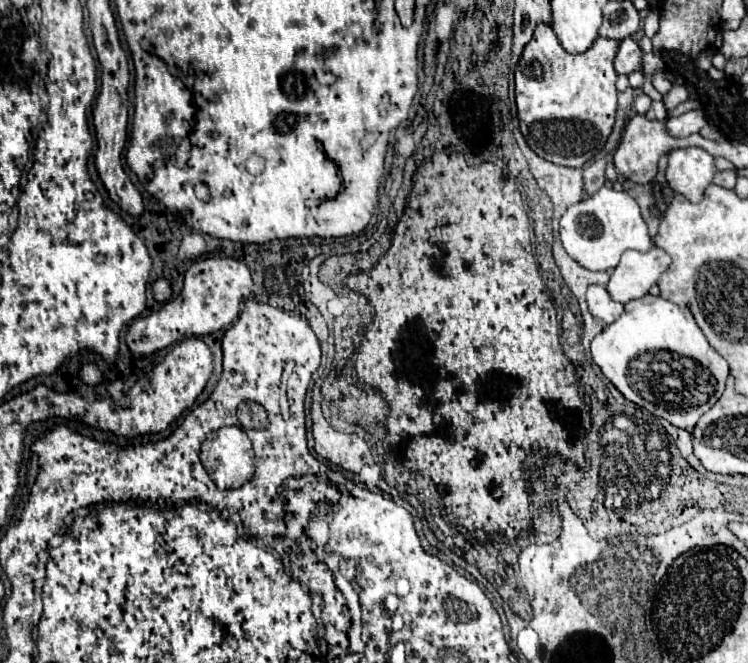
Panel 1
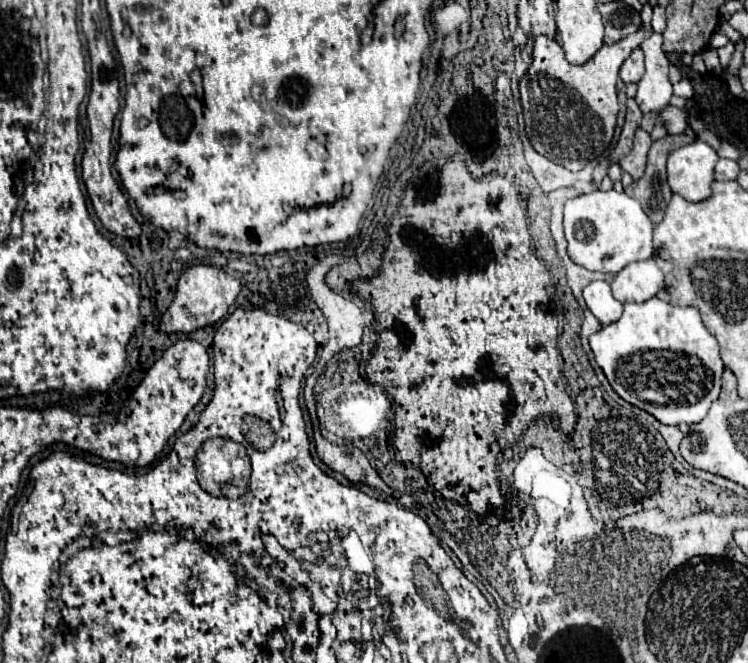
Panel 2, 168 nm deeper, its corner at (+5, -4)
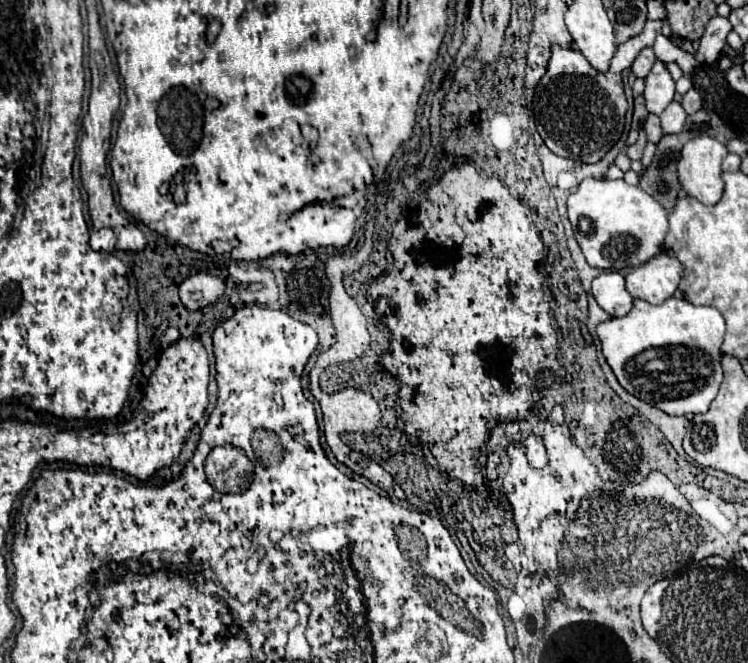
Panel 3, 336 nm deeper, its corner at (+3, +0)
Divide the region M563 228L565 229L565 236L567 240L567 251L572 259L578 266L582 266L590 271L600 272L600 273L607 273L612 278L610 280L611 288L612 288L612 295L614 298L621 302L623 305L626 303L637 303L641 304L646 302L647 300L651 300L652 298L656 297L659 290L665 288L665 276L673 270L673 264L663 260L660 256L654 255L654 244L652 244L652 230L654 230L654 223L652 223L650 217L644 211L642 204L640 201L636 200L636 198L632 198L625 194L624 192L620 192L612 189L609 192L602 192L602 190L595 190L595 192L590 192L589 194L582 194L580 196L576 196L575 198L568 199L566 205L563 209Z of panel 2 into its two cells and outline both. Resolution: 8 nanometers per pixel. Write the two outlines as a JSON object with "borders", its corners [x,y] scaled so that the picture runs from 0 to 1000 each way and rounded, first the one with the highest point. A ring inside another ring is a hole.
{"borders":[[[[821,285],[814,290],[795,287],[759,300],[753,317],[758,379],[773,401],[789,409],[811,412],[818,418],[842,395],[865,392],[876,386],[872,368],[874,336],[856,303],[834,290],[824,290]]],[[[882,386],[842,395],[830,410],[818,416],[818,445],[833,460],[857,459],[877,448],[889,434],[889,416],[900,407],[900,398]]]]}

